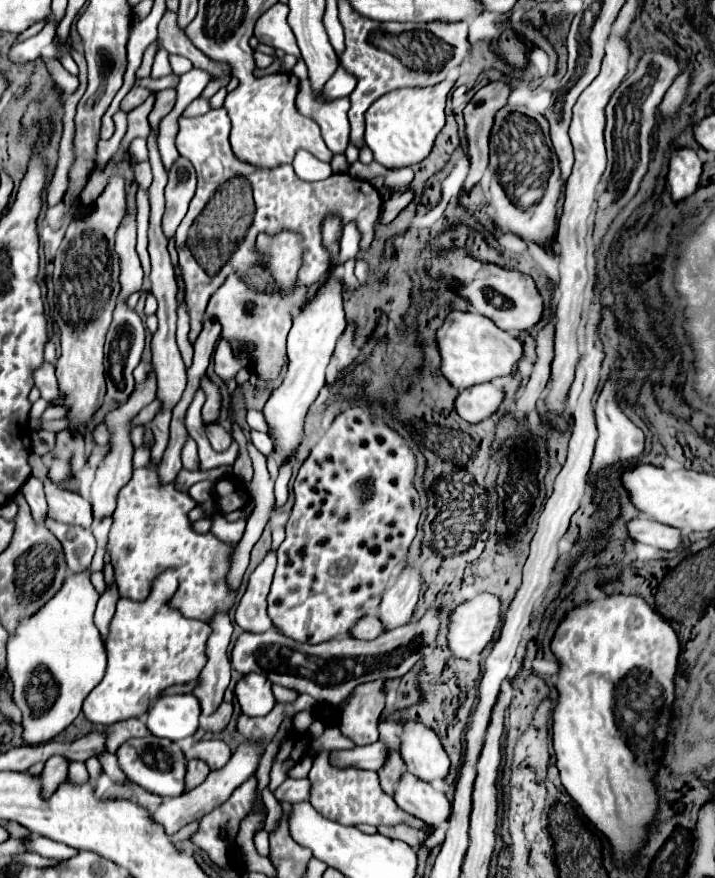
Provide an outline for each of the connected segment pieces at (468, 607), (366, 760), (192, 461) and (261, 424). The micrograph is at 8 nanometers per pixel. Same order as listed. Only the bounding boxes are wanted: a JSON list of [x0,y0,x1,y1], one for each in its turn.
[[449,593,503,657],[331,741,391,771],[181,437,199,469],[247,411,269,433]]

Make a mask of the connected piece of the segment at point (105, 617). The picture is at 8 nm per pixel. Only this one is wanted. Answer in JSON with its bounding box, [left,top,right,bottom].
[95,585,119,641]

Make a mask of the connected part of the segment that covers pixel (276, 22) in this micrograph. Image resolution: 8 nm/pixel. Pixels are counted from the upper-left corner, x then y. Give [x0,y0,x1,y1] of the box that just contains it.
[255,3,299,57]

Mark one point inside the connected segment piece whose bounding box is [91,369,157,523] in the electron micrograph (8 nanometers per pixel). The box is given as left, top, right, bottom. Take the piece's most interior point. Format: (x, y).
(117, 467)

